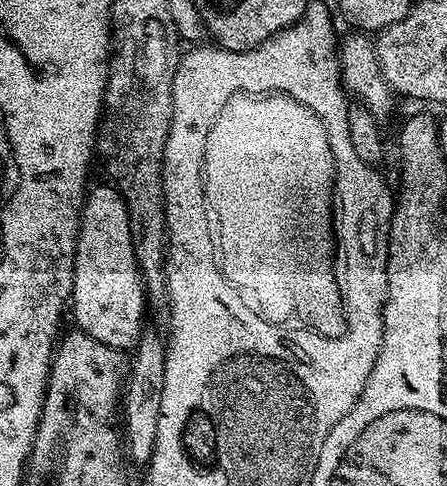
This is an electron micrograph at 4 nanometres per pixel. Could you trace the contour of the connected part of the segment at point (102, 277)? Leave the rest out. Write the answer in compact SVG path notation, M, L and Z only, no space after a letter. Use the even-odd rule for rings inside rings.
M102 182L88 191L83 212L79 215L79 237L75 240L75 273L73 274L73 290L69 301L69 312L75 315L74 327L78 331L89 334L89 338L97 338L97 342L105 342L105 346L120 350L134 349L139 341L145 321L141 316L146 307L143 277L139 274L139 263L135 257L135 247L131 237L131 215L127 213L127 203L118 187Z

